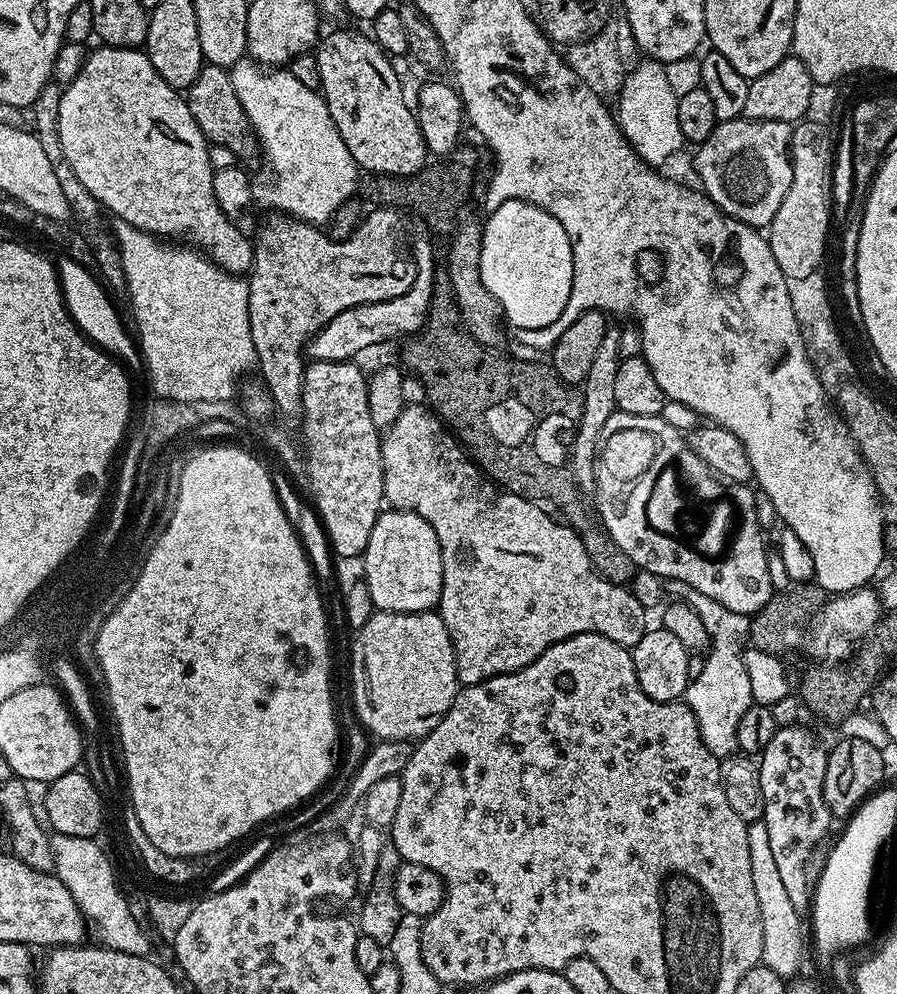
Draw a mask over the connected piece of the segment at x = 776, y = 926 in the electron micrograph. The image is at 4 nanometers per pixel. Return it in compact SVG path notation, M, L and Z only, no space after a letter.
M763 822L748 824L750 842L750 874L754 878L754 895L758 897L758 910L762 910L762 954L760 964L774 970L774 974L792 978L800 968L800 959L804 956L804 924L802 914L794 910L789 894L780 879L778 865L770 851L770 842Z

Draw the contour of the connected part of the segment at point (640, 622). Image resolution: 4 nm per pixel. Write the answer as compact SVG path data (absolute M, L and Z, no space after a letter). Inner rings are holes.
M410 404L405 406L402 410L402 414L398 414L398 418L392 423L388 429L383 433L380 449L382 450L382 466L384 467L384 499L393 509L401 512L413 512L418 514L422 518L426 518L426 522L430 522L430 526L434 526L434 534L438 534L438 546L440 547L440 553L442 554L442 574L444 575L444 585L442 586L442 594L440 595L440 602L438 605L438 611L442 622L446 622L446 630L450 630L450 638L452 639L452 645L456 651L456 679L461 685L465 684L477 684L483 680L489 680L491 676L501 676L507 672L517 672L519 668L525 668L530 662L534 662L542 653L546 651L550 646L554 646L558 642L562 642L566 638L570 638L574 634L582 634L583 632L597 632L602 634L606 638L610 638L614 642L618 642L623 648L631 650L639 640L642 639L646 631L646 623L644 624L644 615L646 615L646 609L639 604L634 594L627 588L618 584L611 584L602 578L596 572L594 566L590 562L590 558L587 557L587 552L584 549L583 542L580 540L580 533L577 529L565 526L563 523L555 524L550 517L547 516L545 509L541 505L527 500L524 497L518 497L512 492L501 491L499 487L489 477L485 476L479 467L470 459L469 453L465 451L459 440L448 431L443 420L436 415L435 412L429 410L427 407L419 404Z

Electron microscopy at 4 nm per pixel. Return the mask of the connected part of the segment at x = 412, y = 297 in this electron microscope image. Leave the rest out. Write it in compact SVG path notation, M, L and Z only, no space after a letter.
M421 231L417 234L412 248L410 247L410 255L416 262L416 277L410 290L406 290L406 294L395 296L389 300L347 308L342 310L342 314L330 318L330 322L308 341L306 352L312 360L356 358L359 352L364 352L367 348L374 347L375 344L384 344L387 340L394 339L395 336L411 338L419 332L420 327L424 325L424 320L428 317L434 277L438 272L436 256L432 253L431 242L428 241L428 238L430 239L429 233Z

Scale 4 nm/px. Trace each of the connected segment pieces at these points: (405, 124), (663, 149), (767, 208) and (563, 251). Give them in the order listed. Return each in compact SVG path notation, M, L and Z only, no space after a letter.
M332 32L326 36L319 41L314 52L320 75L319 91L330 110L330 118L334 118L338 134L342 134L342 142L346 142L346 150L350 150L354 158L357 169L365 173L399 178L409 178L422 171L430 153L424 144L413 105L404 101L404 88L400 85L400 76L396 73L396 68L392 65L395 63L388 53L382 51L371 35L365 33L363 36L360 32Z
M647 58L641 61L623 77L618 88L617 124L639 156L652 167L660 168L686 144L678 123L679 97L668 83L665 65Z
M721 120L716 128L695 149L696 176L700 179L699 187L705 196L710 197L724 215L733 216L744 224L757 230L767 229L772 223L774 214L778 214L778 206L782 206L782 198L786 198L786 190L790 190L792 177L792 129L793 125L773 120Z
M507 200L498 209L498 216L500 246L492 233L484 235L479 262L483 285L499 301L505 321L513 329L541 329L562 314L570 298L573 250L569 235L553 215L525 200Z

